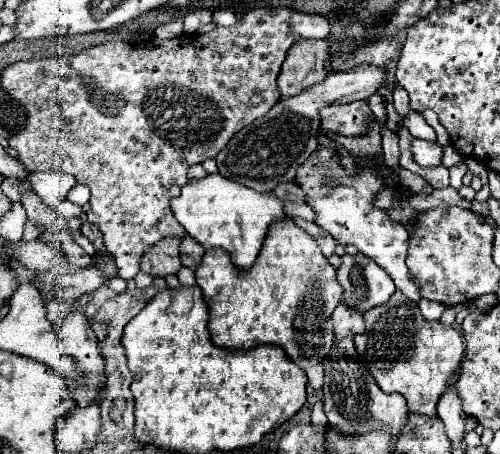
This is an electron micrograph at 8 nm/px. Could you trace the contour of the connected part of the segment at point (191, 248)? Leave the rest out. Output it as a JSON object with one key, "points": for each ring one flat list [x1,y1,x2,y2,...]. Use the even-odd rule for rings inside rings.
{"points":[[187,235,187,239,181,241,181,263,185,267,189,267,191,271,197,269,197,265,203,259,203,255,205,255,205,249,195,239,191,239,189,235]]}

